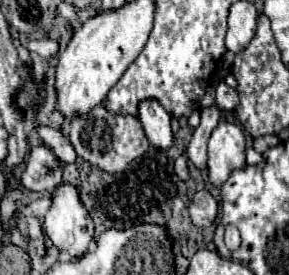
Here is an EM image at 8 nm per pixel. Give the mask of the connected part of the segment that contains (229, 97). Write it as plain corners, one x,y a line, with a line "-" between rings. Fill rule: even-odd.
220,82
216,86
216,104
222,110
226,110
226,112
236,110
236,106
238,106
238,92
232,90
232,88
228,88
224,82

